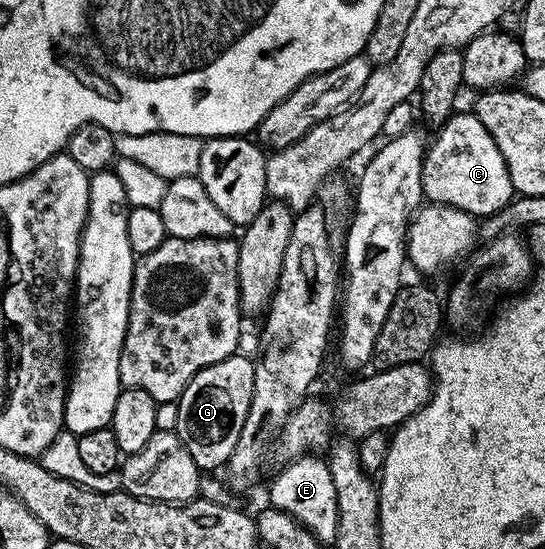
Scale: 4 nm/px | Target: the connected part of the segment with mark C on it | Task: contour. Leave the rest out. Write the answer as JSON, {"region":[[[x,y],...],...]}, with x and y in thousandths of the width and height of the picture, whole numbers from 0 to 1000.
{"region":[[[866,206],[826,209],[820,222],[807,226],[804,239],[809,240],[785,262],[780,297],[772,304],[778,361],[787,370],[840,377],[870,395],[895,395],[923,383],[945,350],[923,279],[916,279],[901,242],[886,235]]]}

